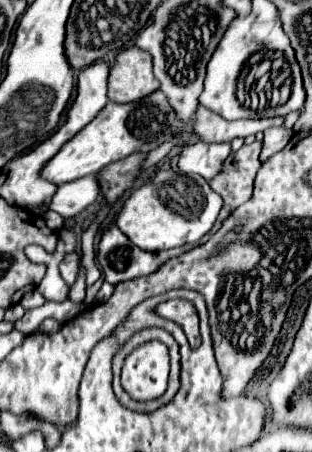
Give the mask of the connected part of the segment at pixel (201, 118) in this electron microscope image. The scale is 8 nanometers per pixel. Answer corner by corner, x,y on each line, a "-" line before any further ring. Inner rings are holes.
198,105
194,113
194,127
202,141
222,143
232,141
234,137
248,137
256,135
258,131
266,131
268,127
280,127
284,123
284,117
274,119
240,119
240,121
226,121
220,115
208,111
206,107

